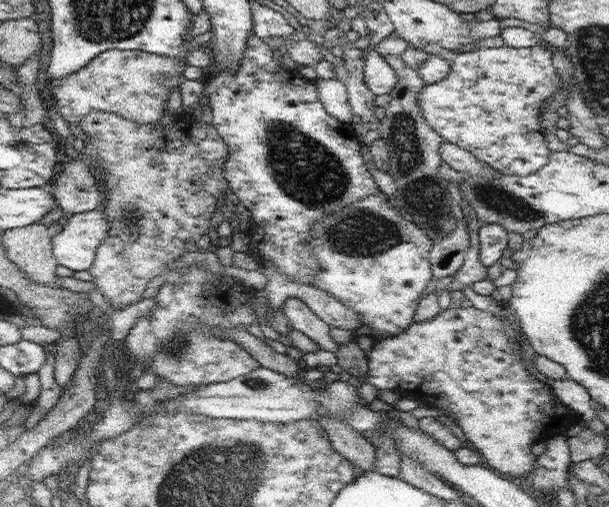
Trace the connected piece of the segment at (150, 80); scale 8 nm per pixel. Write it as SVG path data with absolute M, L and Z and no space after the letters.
M145 51L100 52L87 66L62 79L52 80L48 86L54 96L54 107L67 122L75 139L86 140L88 136L80 122L90 112L109 111L136 123L154 123L167 110L169 93L185 80L183 71L188 64L180 58L171 58Z

